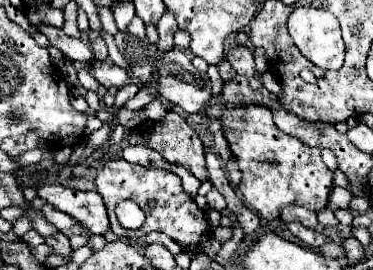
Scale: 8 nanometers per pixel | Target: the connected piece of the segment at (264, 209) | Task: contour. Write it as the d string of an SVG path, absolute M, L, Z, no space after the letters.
M212 104L206 110L210 118L220 118L220 112L224 112L224 136L242 172L238 188L250 208L268 222L280 218L280 210L286 206L304 206L312 212L326 208L332 192L332 170L322 162L320 148L310 148L298 138L278 130L272 112L264 106L250 104L228 112L220 104Z

